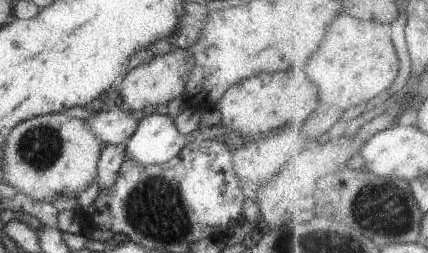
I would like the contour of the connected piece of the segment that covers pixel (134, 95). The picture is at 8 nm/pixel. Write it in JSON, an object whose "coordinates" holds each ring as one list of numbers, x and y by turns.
{"coordinates":[[178,49,167,55,156,55,148,64,129,69,118,90,129,110,143,110,148,104,160,106,178,98,185,89,185,84,194,68,195,58,188,49]]}

